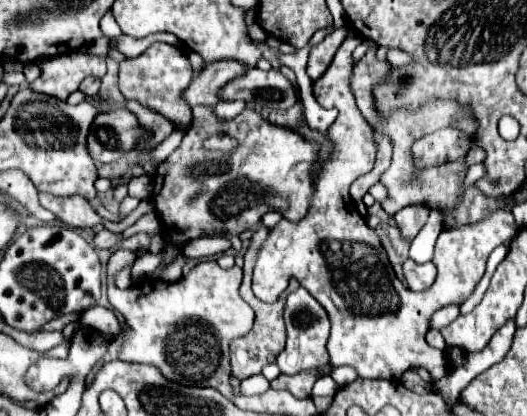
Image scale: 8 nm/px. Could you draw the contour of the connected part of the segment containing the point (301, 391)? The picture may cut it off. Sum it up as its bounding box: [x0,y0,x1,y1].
[271,365,329,397]

